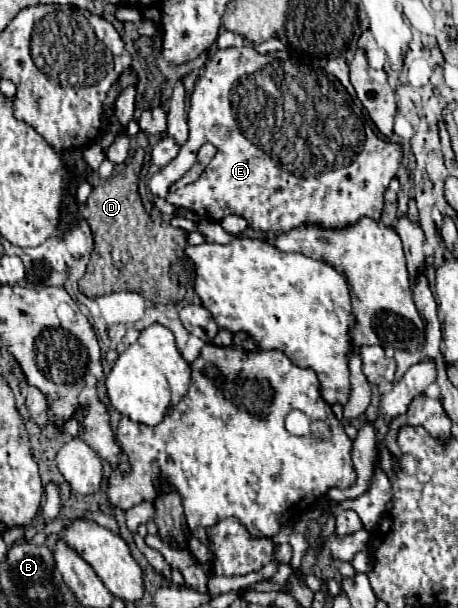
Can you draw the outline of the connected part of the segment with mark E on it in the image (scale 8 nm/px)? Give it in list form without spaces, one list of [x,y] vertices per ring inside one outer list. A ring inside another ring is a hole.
[[[230,47],[210,53],[206,71],[192,93],[188,127],[190,137],[180,153],[150,179],[148,187],[152,195],[176,207],[190,209],[208,221],[242,215],[254,231],[270,235],[282,235],[300,225],[342,229],[354,225],[362,217],[378,221],[382,213],[382,195],[402,161],[402,147],[374,133],[372,119],[338,79],[300,61],[278,59],[270,53],[262,55],[254,47]],[[204,143],[212,143],[218,149],[214,159],[196,183],[170,193],[172,183],[196,163],[196,153]]]

